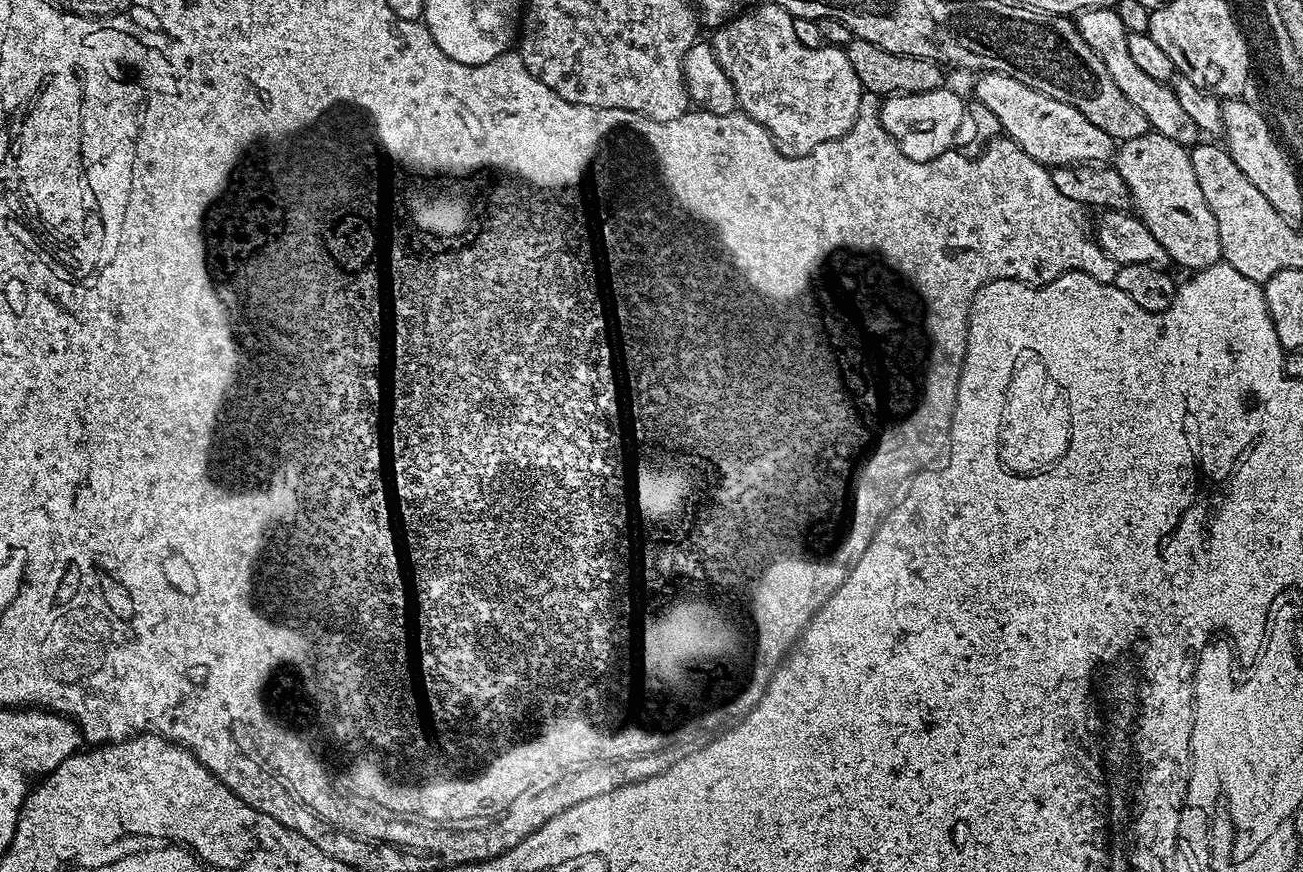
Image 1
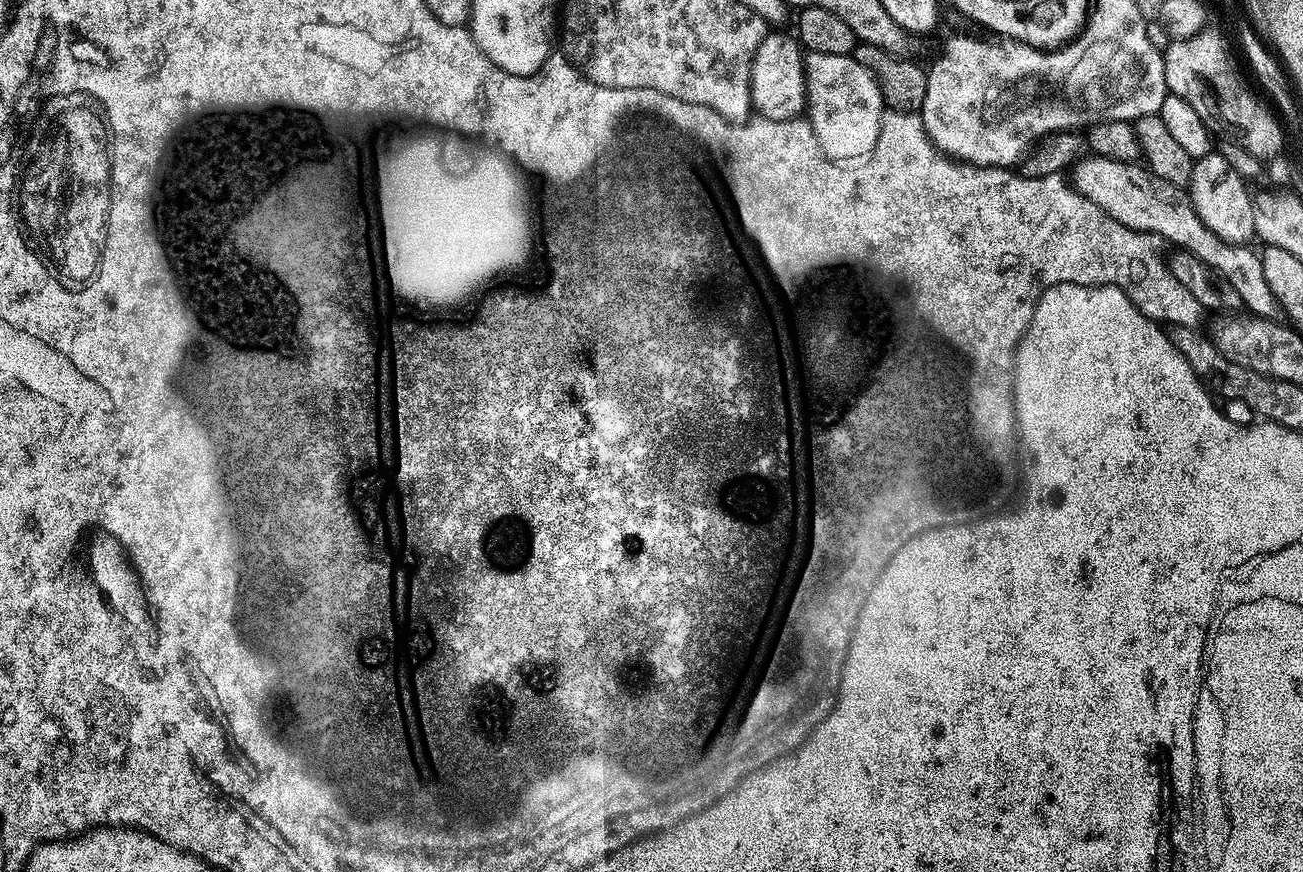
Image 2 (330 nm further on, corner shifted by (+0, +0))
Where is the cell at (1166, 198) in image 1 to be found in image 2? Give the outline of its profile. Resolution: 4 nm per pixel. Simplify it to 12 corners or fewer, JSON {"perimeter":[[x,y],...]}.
{"perimeter":[[1213,150],[1186,191],[1198,218],[1227,244],[1255,237],[1254,196]]}

